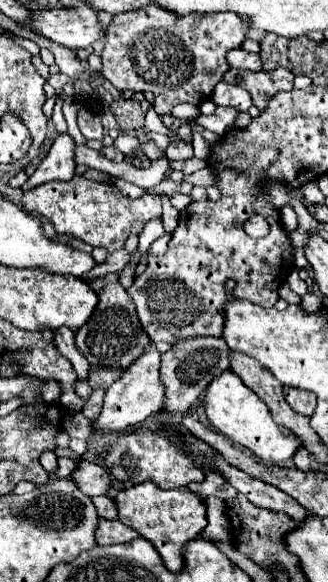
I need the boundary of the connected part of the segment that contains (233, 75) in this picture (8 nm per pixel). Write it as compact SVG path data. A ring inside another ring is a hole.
M229 69L223 75L223 81L239 85L249 91L253 97L253 105L263 111L269 99L279 91L291 91L293 89L293 73L287 69L275 69L275 71L241 71L241 69Z

